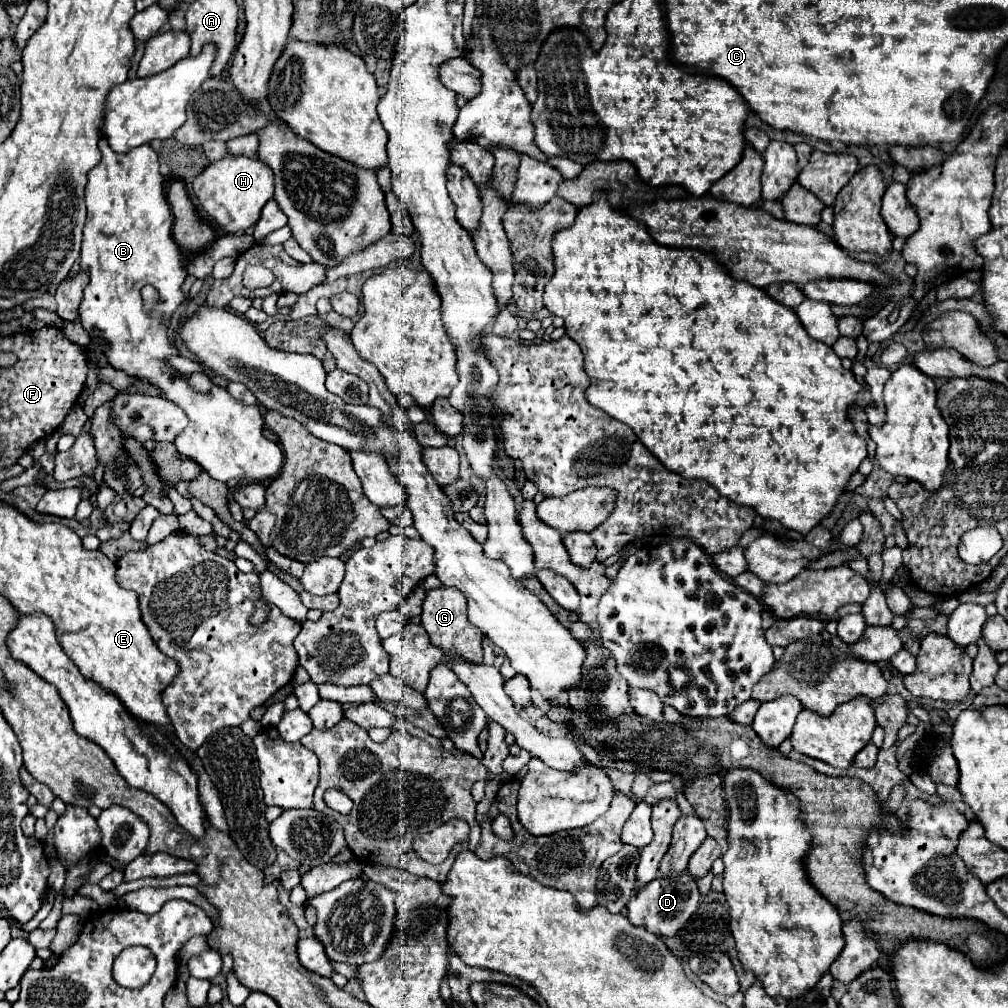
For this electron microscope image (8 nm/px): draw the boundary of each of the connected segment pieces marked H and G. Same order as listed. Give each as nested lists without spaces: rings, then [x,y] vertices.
[[[226,155],[224,159],[210,163],[192,181],[192,191],[194,191],[196,205],[202,209],[202,213],[208,219],[212,219],[224,233],[232,235],[232,233],[246,231],[258,221],[260,209],[266,205],[266,201],[272,199],[274,175],[270,167],[266,167],[258,159]]]
[[[440,587],[440,589],[432,589],[426,593],[424,605],[422,605],[422,617],[420,617],[426,633],[430,635],[430,643],[444,649],[446,657],[458,657],[462,661],[480,665],[482,663],[482,631],[478,631],[478,627],[474,627],[468,621],[466,615],[466,597],[454,589],[454,587]]]

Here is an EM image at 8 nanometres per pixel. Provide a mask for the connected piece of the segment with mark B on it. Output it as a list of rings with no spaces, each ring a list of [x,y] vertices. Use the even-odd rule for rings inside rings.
[[[104,137],[100,139],[98,147],[102,151],[102,161],[88,173],[86,185],[88,219],[84,225],[80,269],[88,273],[88,285],[84,287],[84,299],[80,305],[80,323],[90,337],[102,339],[108,345],[104,349],[104,355],[114,369],[154,385],[156,389],[160,389],[164,399],[176,403],[178,407],[182,407],[182,411],[186,411],[188,425],[184,427],[184,431],[178,433],[178,439],[174,439],[176,451],[180,455],[196,461],[216,481],[222,483],[260,481],[266,485],[270,479],[278,475],[284,455],[276,443],[264,437],[264,417],[260,413],[260,407],[244,405],[242,401],[228,395],[226,387],[214,383],[208,393],[194,391],[188,385],[188,375],[182,375],[180,371],[166,363],[168,357],[178,355],[178,349],[174,347],[166,329],[170,327],[170,319],[176,313],[176,309],[188,299],[188,295],[182,291],[182,283],[188,273],[182,265],[182,249],[172,239],[174,217],[162,189],[162,175],[158,173],[158,155],[150,145],[142,145],[120,155],[110,149]],[[144,285],[152,285],[160,297],[160,303],[152,311],[146,311],[142,303],[140,289]]]

